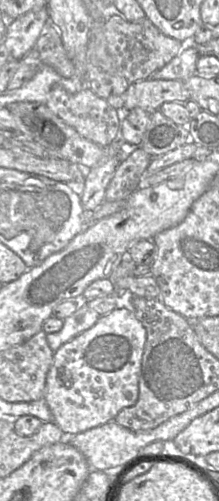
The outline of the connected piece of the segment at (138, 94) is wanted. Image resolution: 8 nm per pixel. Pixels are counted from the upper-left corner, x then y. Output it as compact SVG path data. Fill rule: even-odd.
M145 79L131 83L124 93L123 112L130 111L134 108L141 108L149 113L159 110L165 102L185 103L191 100L190 91L182 80L152 80Z

